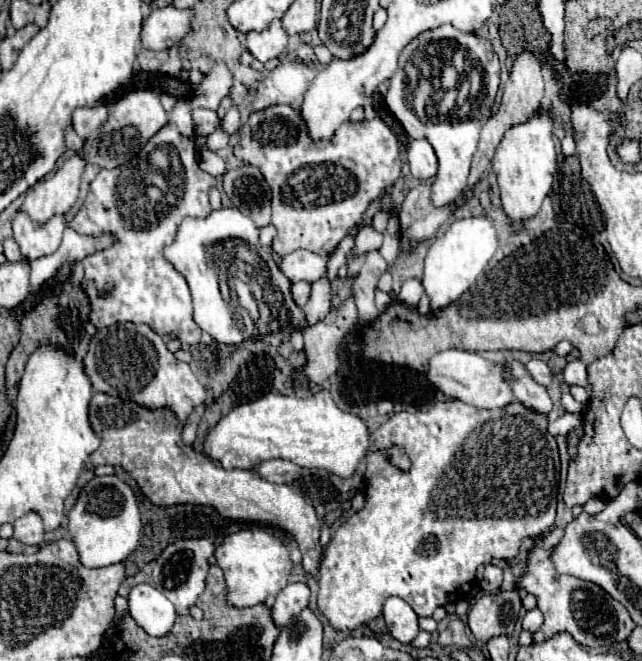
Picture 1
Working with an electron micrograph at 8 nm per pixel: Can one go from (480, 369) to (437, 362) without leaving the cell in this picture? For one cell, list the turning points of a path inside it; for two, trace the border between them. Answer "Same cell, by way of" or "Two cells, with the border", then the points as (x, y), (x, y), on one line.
Same cell, by way of (457, 374)

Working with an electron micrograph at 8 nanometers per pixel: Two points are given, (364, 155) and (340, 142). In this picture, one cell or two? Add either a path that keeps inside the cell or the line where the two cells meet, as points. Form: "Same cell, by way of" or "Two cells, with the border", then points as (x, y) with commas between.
Same cell, by way of (350, 151)

